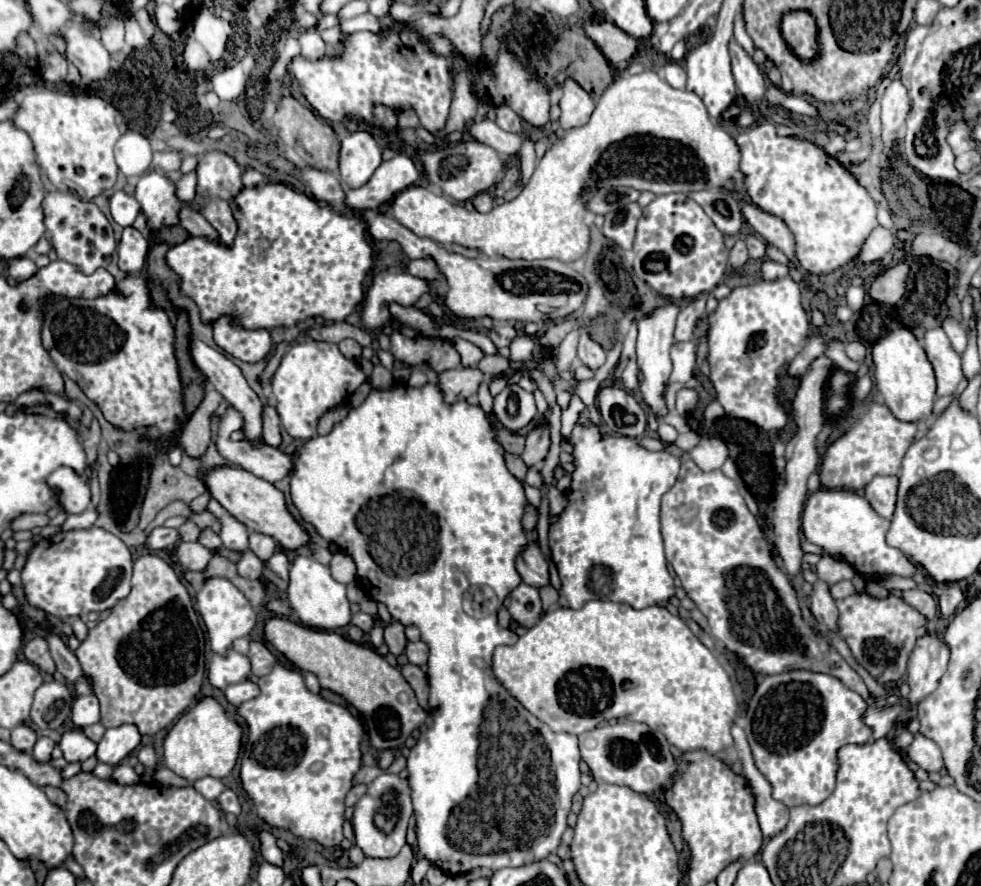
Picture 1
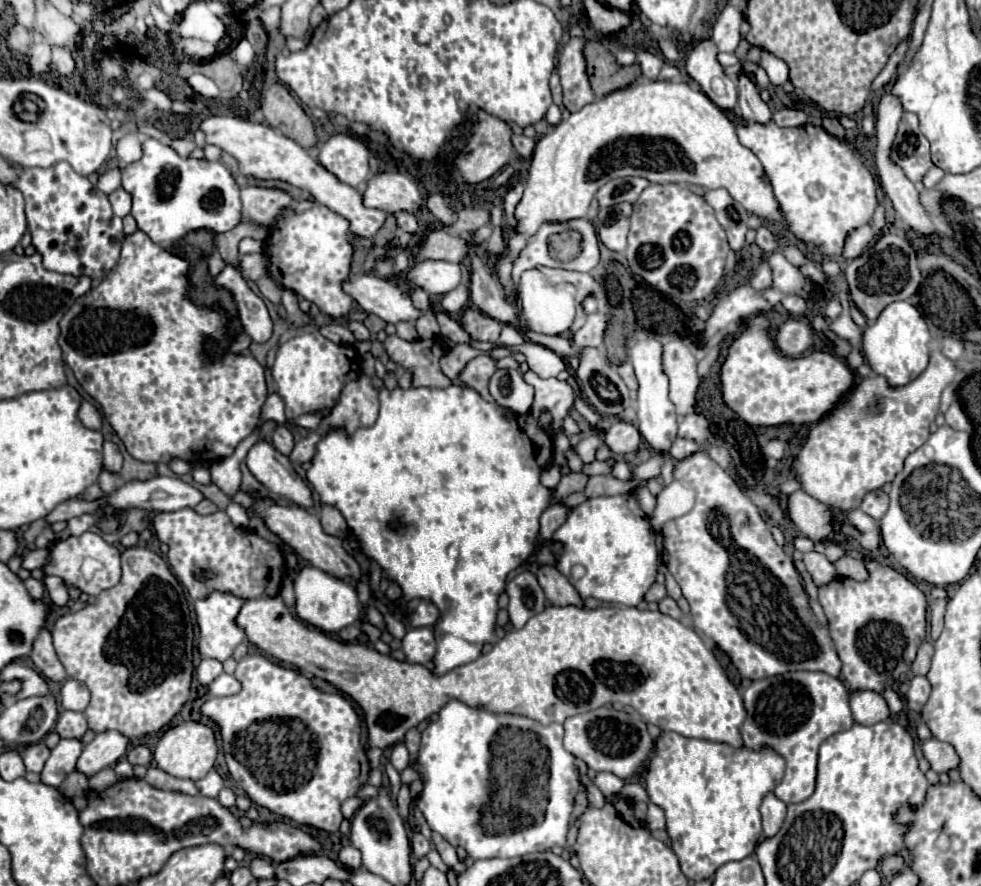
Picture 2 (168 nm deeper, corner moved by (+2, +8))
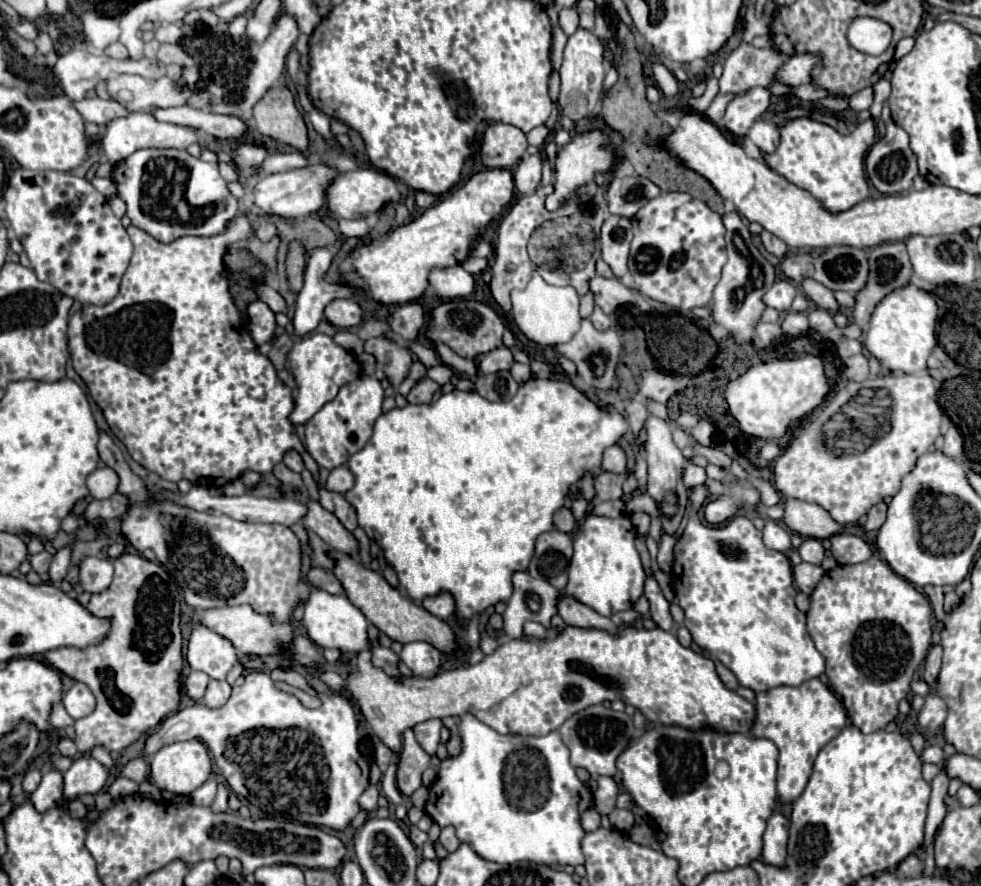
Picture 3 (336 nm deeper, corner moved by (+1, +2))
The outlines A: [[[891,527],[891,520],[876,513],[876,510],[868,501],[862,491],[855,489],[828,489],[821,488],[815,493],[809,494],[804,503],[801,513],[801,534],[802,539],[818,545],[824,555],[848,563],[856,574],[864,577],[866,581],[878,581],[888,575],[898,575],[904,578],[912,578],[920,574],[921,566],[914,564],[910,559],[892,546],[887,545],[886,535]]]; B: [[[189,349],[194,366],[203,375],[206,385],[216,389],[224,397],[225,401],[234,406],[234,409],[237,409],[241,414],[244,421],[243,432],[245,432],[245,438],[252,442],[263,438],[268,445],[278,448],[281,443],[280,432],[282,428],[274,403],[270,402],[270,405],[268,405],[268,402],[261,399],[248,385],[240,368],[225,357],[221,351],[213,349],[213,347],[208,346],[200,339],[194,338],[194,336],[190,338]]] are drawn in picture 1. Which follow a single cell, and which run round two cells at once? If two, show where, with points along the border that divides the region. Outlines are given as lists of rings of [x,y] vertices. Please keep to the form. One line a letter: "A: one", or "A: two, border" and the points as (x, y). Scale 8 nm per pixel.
A: one
B: two, border (264, 401), (260, 414), (263, 437)

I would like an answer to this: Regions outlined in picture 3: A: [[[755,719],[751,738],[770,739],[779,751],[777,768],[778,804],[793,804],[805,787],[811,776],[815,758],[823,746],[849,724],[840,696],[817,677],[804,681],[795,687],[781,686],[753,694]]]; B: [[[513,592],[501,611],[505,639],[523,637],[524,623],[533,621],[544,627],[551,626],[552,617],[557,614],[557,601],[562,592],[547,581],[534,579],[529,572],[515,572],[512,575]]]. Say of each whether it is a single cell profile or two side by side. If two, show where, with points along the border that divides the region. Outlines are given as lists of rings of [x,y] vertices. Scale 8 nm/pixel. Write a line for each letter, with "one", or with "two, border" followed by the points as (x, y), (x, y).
A: one
B: one

